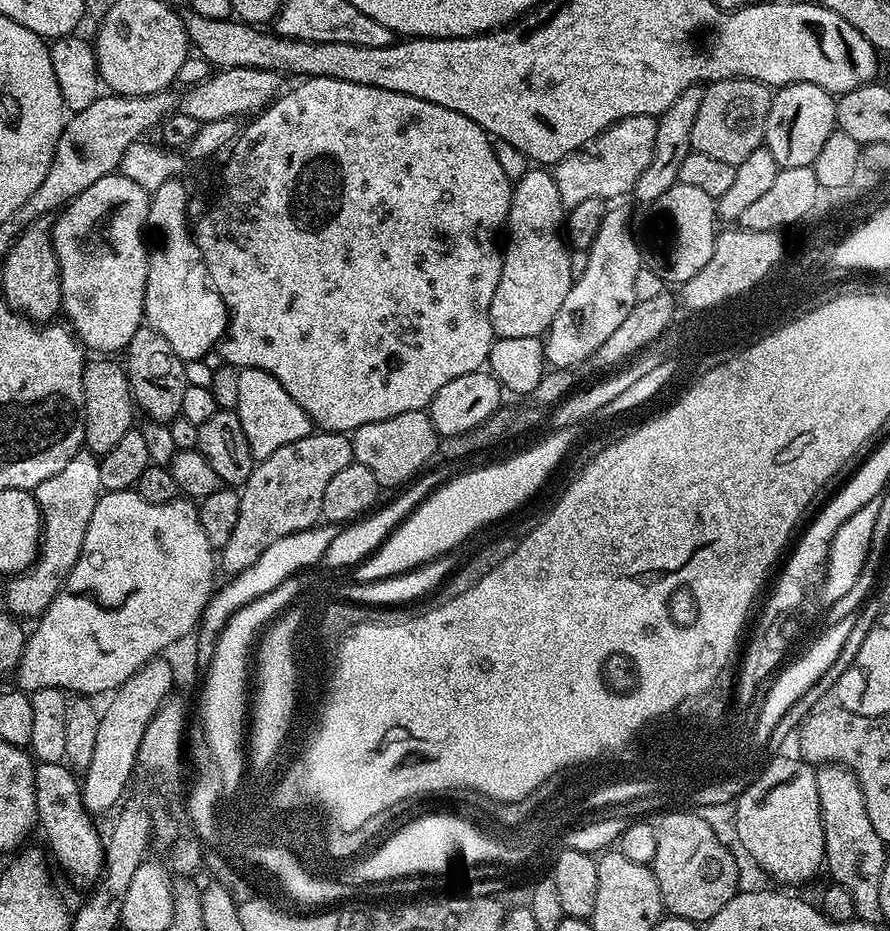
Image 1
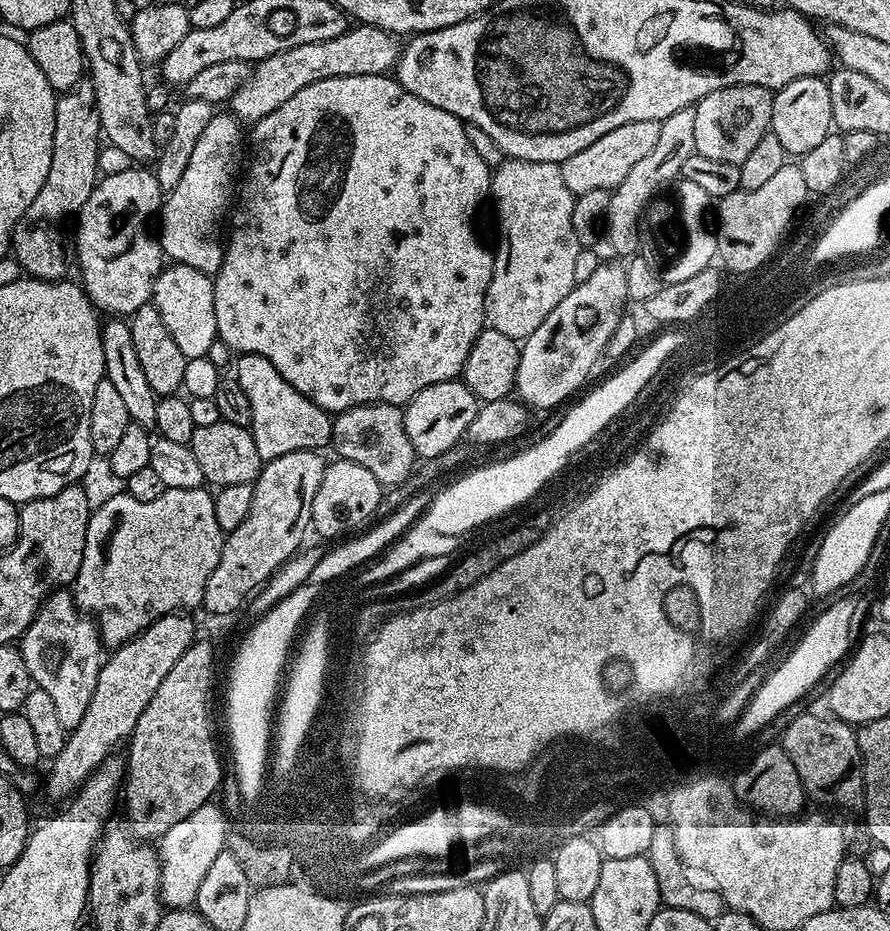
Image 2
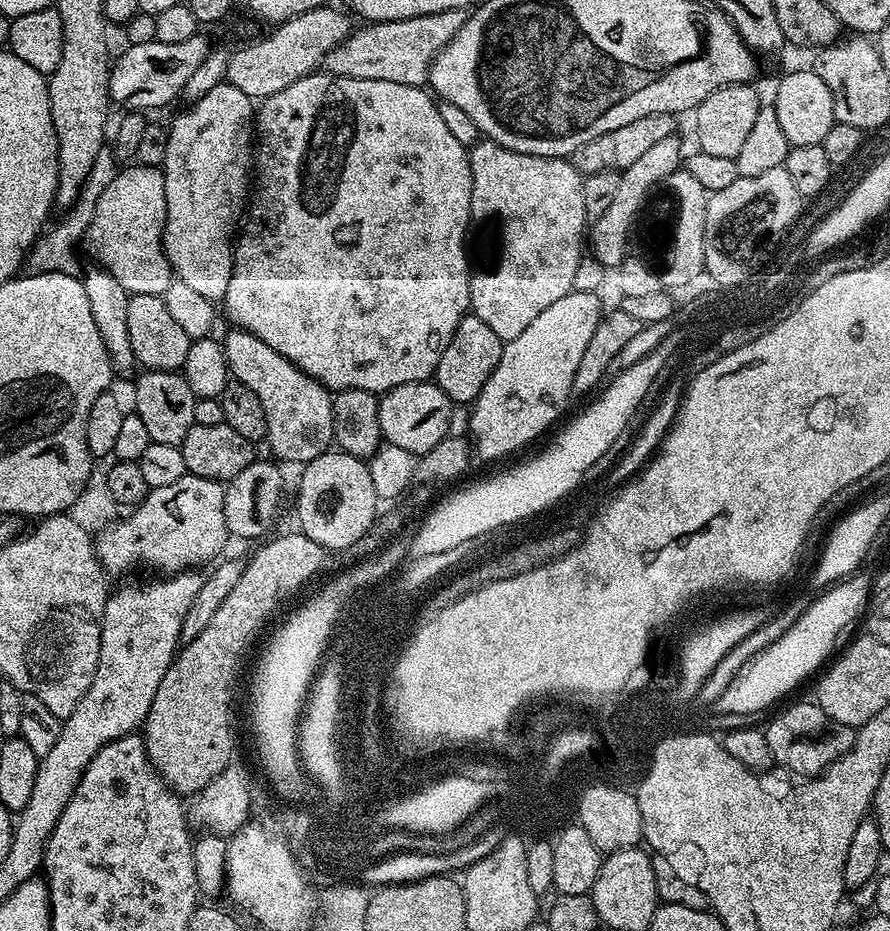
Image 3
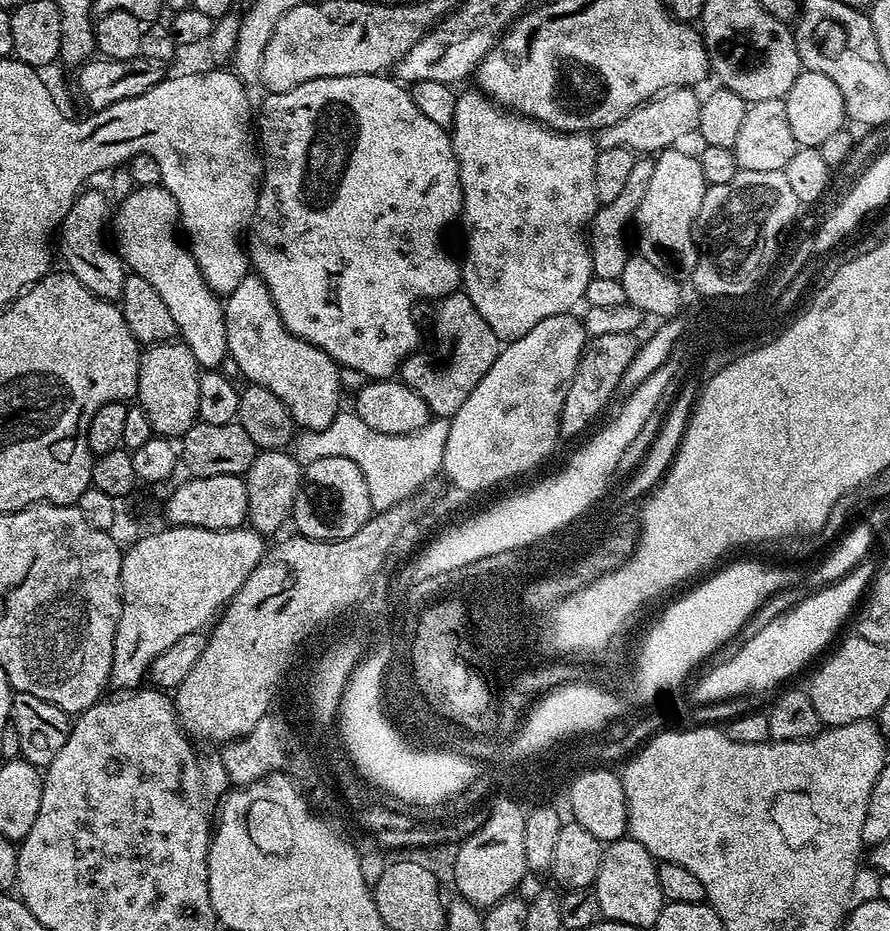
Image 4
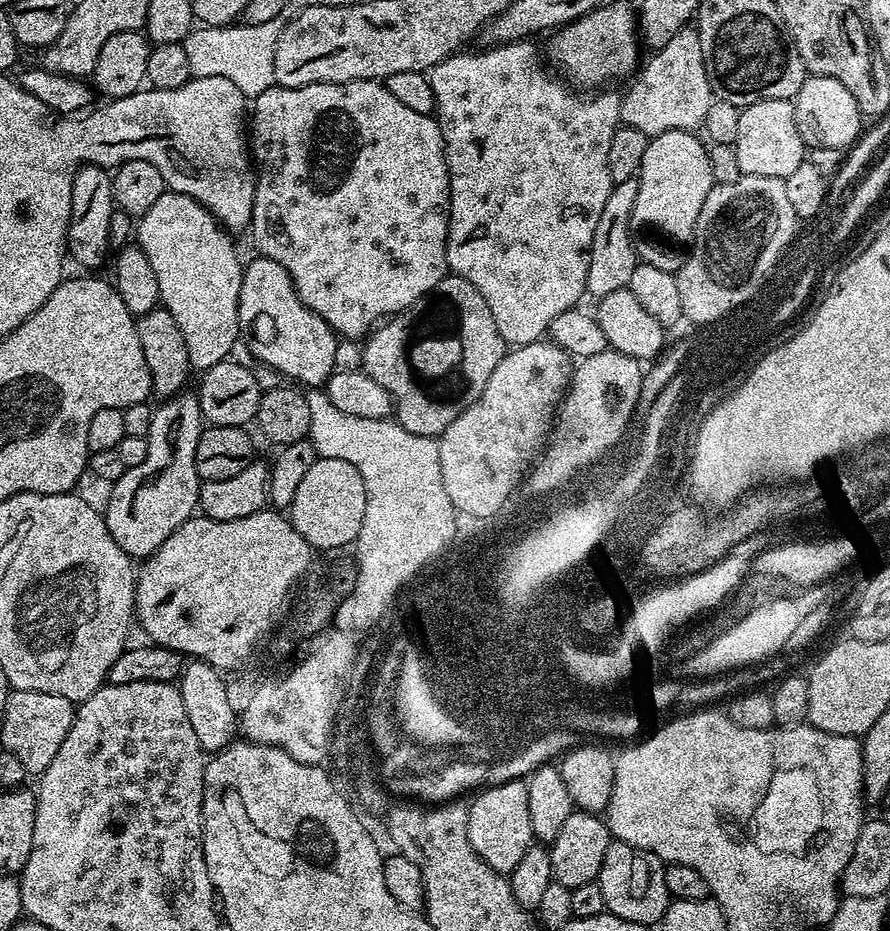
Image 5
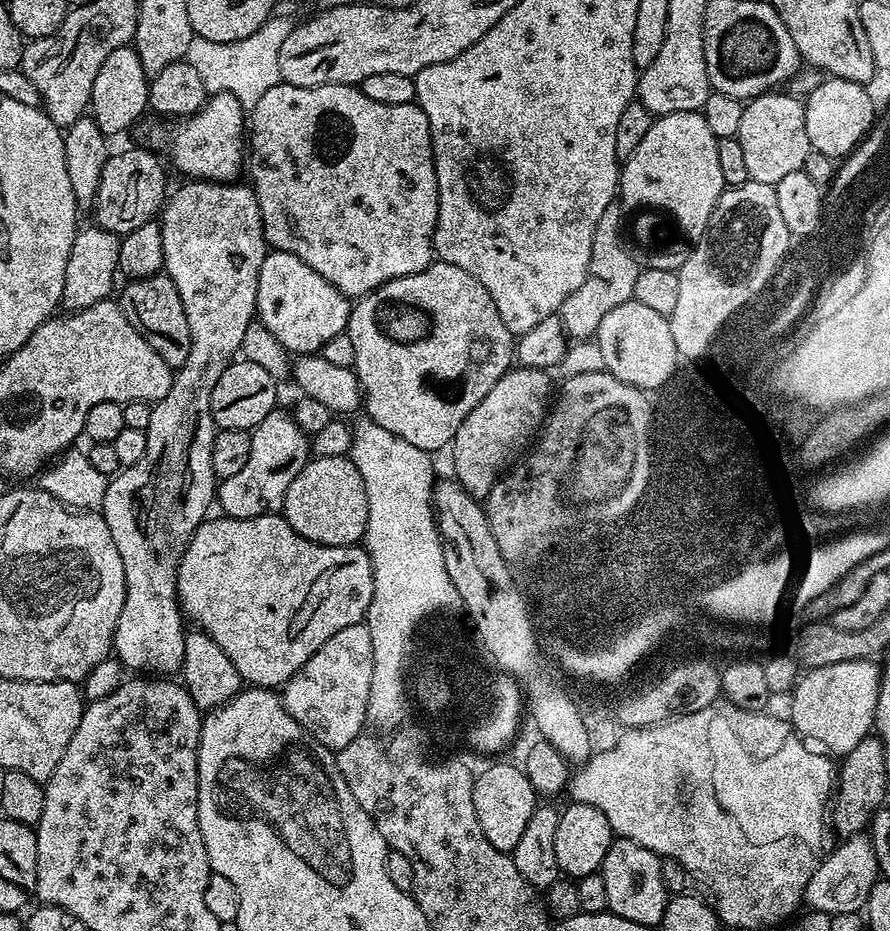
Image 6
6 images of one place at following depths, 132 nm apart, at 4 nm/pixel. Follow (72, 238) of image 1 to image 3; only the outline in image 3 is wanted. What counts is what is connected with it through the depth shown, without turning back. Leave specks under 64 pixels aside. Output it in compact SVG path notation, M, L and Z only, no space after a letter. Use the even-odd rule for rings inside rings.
M139 162L121 167L94 206L94 222L88 227L86 244L96 255L95 263L114 274L133 296L163 296L172 285L172 267L163 245L169 207L170 193L164 189L164 172Z

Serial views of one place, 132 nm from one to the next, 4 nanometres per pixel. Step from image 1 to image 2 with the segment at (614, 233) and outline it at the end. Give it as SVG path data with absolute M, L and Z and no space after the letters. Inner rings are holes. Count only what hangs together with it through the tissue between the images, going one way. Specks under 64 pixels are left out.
M601 262L598 270L577 284L546 314L546 322L523 341L516 375L515 395L529 409L556 408L567 396L575 397L588 380L592 367L604 356L604 347L610 342L618 322L626 314L624 304L629 303L626 294L626 274L618 263Z

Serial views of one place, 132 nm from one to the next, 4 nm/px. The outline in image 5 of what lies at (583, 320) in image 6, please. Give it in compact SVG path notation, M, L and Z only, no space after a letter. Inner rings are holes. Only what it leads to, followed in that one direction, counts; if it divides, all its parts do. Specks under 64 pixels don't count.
M631 176L626 178L626 182L613 184L610 198L606 198L606 206L602 206L598 226L594 226L594 242L590 246L590 270L586 274L586 292L589 297L599 298L614 294L614 290L627 288L630 274L634 274L638 257L636 246L632 243L632 233L628 231L634 198L638 198L638 179Z

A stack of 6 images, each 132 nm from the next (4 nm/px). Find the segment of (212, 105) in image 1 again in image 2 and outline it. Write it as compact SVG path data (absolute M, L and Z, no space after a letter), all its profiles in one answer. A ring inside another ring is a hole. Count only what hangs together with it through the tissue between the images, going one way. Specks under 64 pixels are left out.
M357 23L347 32L338 34L338 38L326 38L326 42L306 42L306 46L294 46L270 58L259 61L254 71L238 86L230 99L230 112L244 126L255 126L259 120L266 118L282 102L294 98L298 90L326 78L346 78L358 74L382 76L391 73L400 57L402 44L393 33L375 28L369 24Z

